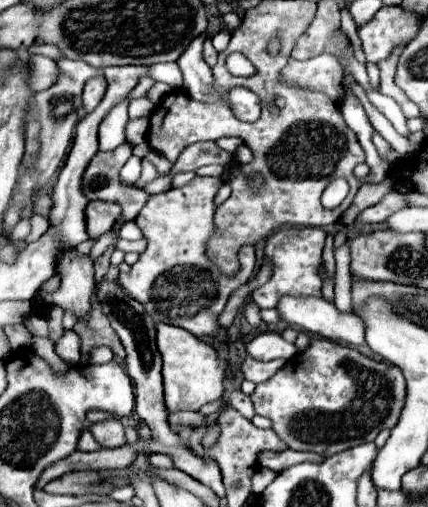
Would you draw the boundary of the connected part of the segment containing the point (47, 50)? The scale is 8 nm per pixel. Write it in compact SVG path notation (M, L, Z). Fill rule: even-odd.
M35 45L35 47L29 47L27 51L29 51L29 53L41 53L41 55L51 57L51 59L61 57L61 51L57 51L55 45Z

